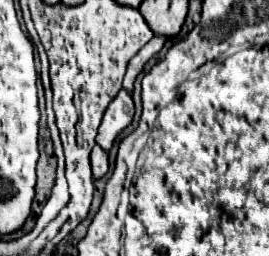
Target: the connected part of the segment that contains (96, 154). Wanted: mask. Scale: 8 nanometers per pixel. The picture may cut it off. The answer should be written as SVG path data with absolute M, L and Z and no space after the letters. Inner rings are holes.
M94 145L90 153L90 163L92 163L94 179L102 179L108 173L108 153L104 153L98 145Z

